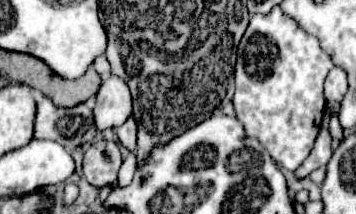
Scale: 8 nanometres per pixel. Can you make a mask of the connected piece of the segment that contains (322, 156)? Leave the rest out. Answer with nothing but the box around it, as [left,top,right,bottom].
[294,128,332,180]

